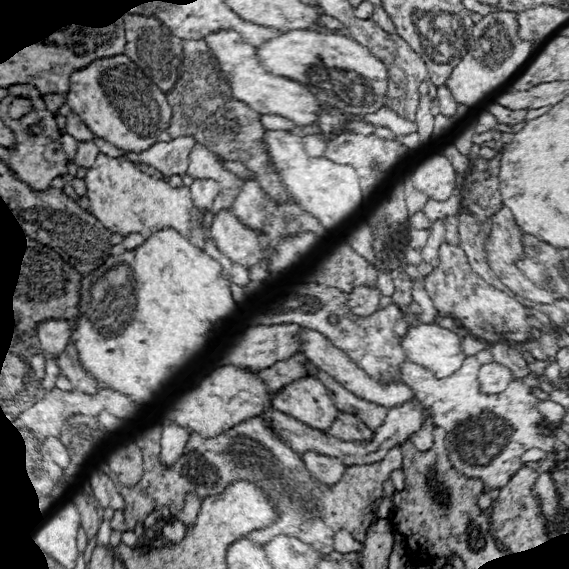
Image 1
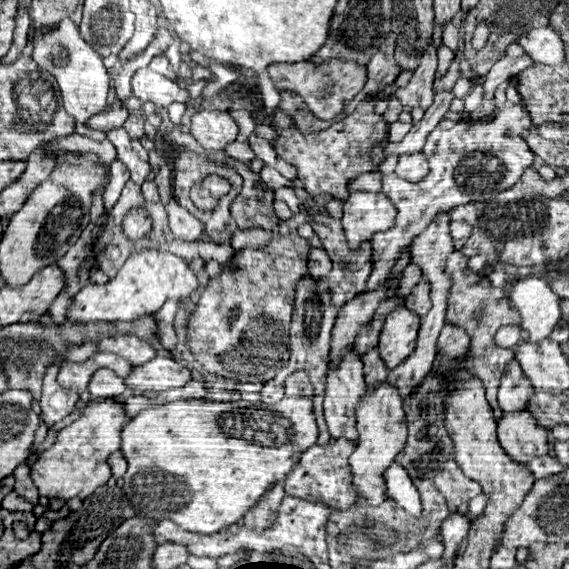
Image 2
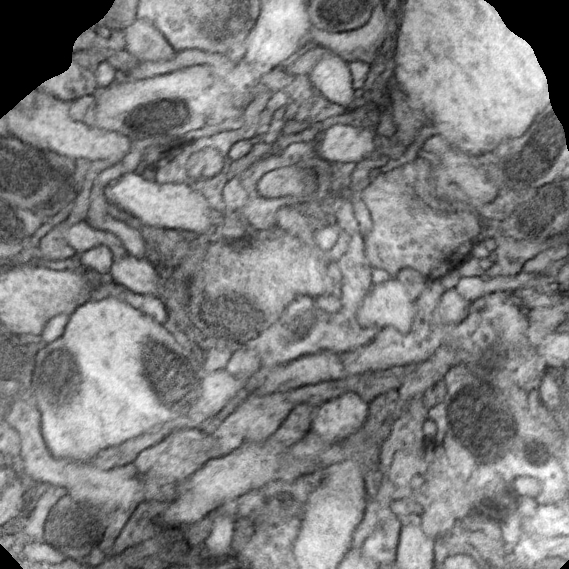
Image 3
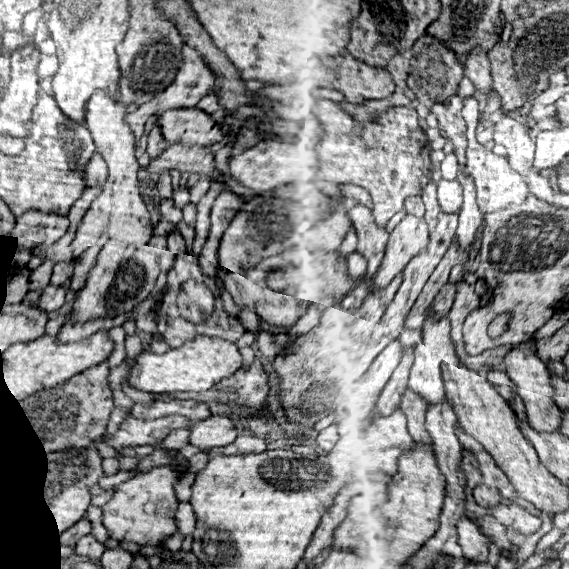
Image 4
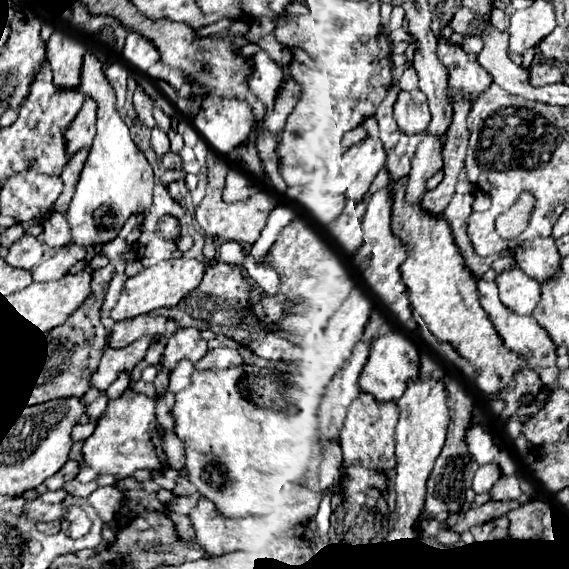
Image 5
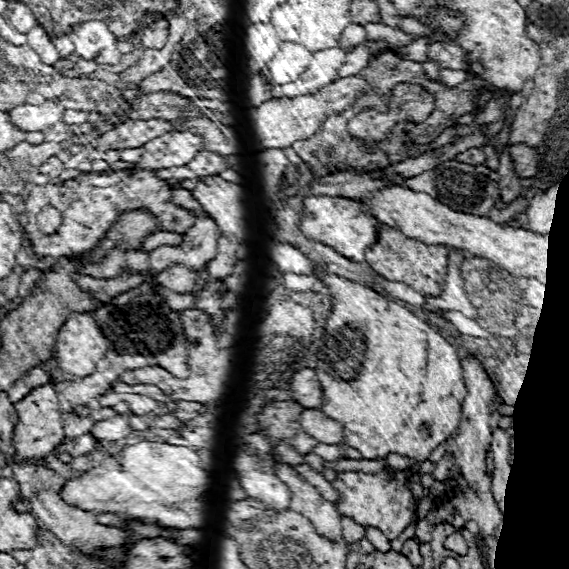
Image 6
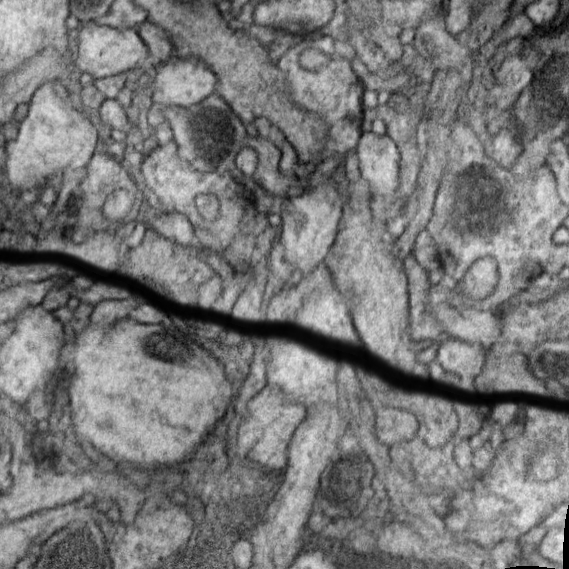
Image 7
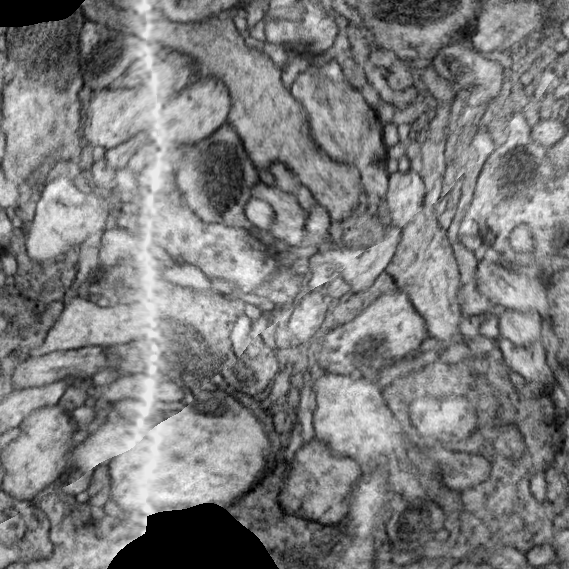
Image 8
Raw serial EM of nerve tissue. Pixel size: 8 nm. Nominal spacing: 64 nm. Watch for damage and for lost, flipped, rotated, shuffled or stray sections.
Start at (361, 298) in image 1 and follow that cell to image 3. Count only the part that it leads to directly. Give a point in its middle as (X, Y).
(326, 304)

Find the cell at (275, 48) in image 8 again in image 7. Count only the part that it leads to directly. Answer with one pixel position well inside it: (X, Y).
(261, 35)

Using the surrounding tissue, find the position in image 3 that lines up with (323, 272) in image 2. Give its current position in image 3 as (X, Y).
(332, 308)

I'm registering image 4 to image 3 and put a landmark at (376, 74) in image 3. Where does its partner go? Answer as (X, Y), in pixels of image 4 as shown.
(227, 93)

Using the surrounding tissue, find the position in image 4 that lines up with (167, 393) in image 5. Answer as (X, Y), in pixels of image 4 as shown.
(184, 470)

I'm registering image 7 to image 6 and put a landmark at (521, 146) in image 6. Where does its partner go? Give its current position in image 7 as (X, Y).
(389, 536)

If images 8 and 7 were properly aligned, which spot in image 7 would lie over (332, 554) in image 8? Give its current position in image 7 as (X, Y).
(272, 503)

